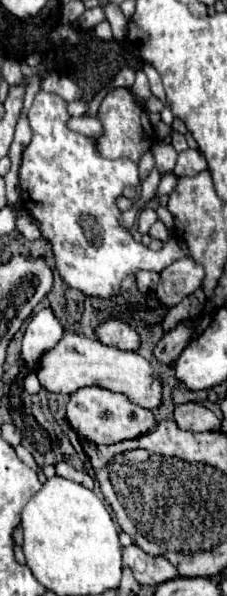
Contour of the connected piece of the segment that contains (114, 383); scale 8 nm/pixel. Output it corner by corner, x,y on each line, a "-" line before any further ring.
65,334
53,350
43,354
37,378
43,388
57,394
73,394
85,386
99,386
111,392
121,392
135,406
147,410
153,410
161,404
161,382
145,358
135,352
103,346
101,342
93,342
77,334

